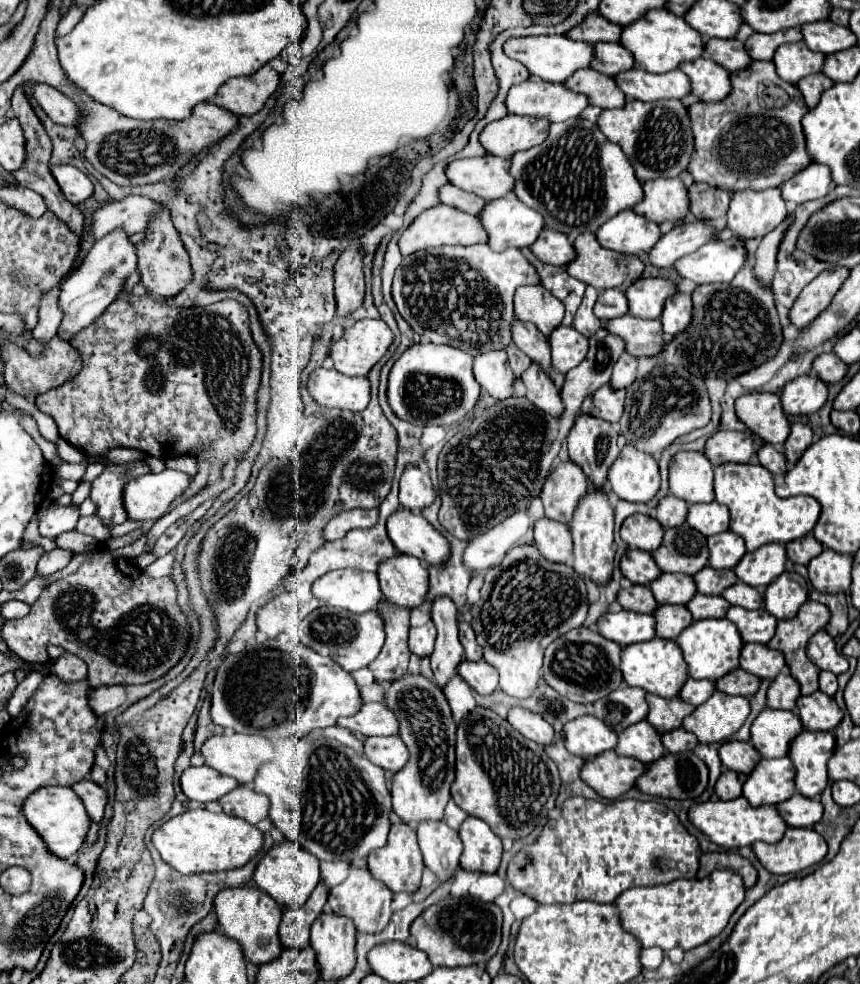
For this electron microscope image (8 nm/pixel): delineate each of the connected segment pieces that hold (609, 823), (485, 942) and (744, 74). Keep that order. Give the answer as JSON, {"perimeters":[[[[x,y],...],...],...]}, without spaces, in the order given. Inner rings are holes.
{"perimeters":[[[[569,798],[563,804],[563,814],[555,828],[545,826],[535,844],[525,846],[511,858],[507,880],[513,888],[531,896],[539,904],[565,904],[577,900],[615,902],[633,886],[657,886],[677,878],[695,878],[699,870],[699,842],[679,822],[673,810],[659,802],[615,800],[609,804],[589,798]]],[[[447,898],[443,904],[429,906],[413,924],[411,936],[419,950],[423,950],[433,966],[471,966],[487,964],[499,950],[501,944],[501,922],[503,914],[497,904],[479,900],[453,900]]],[[[753,62],[749,68],[731,74],[733,92],[721,102],[697,102],[689,106],[689,116],[695,132],[695,154],[689,164],[689,172],[695,182],[707,182],[725,190],[765,190],[769,186],[781,186],[797,172],[807,168],[813,160],[805,148],[805,134],[801,118],[809,112],[801,90],[795,84],[783,82],[773,62]]]]}

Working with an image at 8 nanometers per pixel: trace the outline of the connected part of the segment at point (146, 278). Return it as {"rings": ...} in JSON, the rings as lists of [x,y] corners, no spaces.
{"rings":[[[163,204],[161,214],[151,222],[145,240],[137,244],[137,258],[139,258],[139,272],[141,272],[141,282],[147,288],[147,292],[151,296],[157,298],[173,298],[177,296],[181,290],[185,290],[185,286],[193,280],[193,270],[191,270],[191,262],[189,262],[189,254],[181,242],[179,232],[175,230],[171,216],[169,216],[169,208]]]}

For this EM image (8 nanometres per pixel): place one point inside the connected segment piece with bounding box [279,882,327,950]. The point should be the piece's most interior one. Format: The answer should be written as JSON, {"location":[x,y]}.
{"location":[294,929]}

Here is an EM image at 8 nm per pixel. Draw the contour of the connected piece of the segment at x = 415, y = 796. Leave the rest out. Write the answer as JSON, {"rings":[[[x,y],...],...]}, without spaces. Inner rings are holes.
{"rings":[[[405,674],[405,678],[397,680],[397,684],[387,686],[385,704],[393,708],[399,718],[399,736],[411,752],[409,766],[393,776],[393,810],[411,828],[423,820],[443,820],[445,806],[451,800],[449,788],[455,780],[455,724],[451,708],[443,692],[433,682],[425,676],[413,674]]]}

